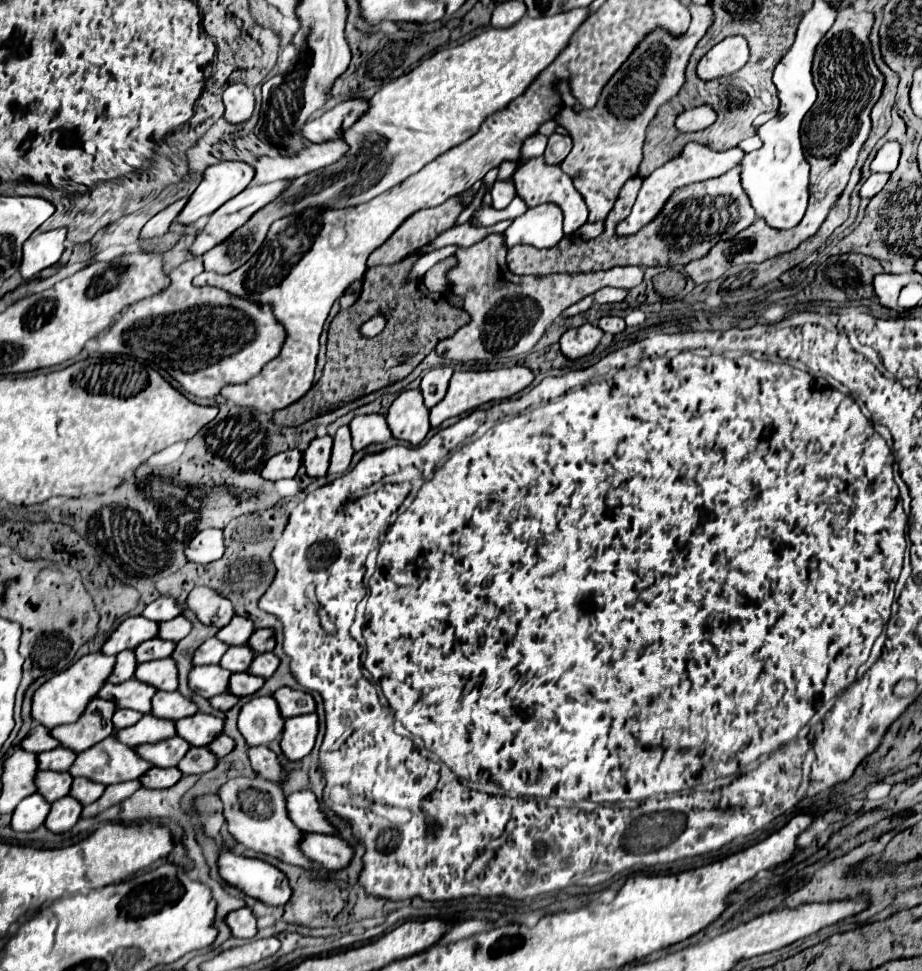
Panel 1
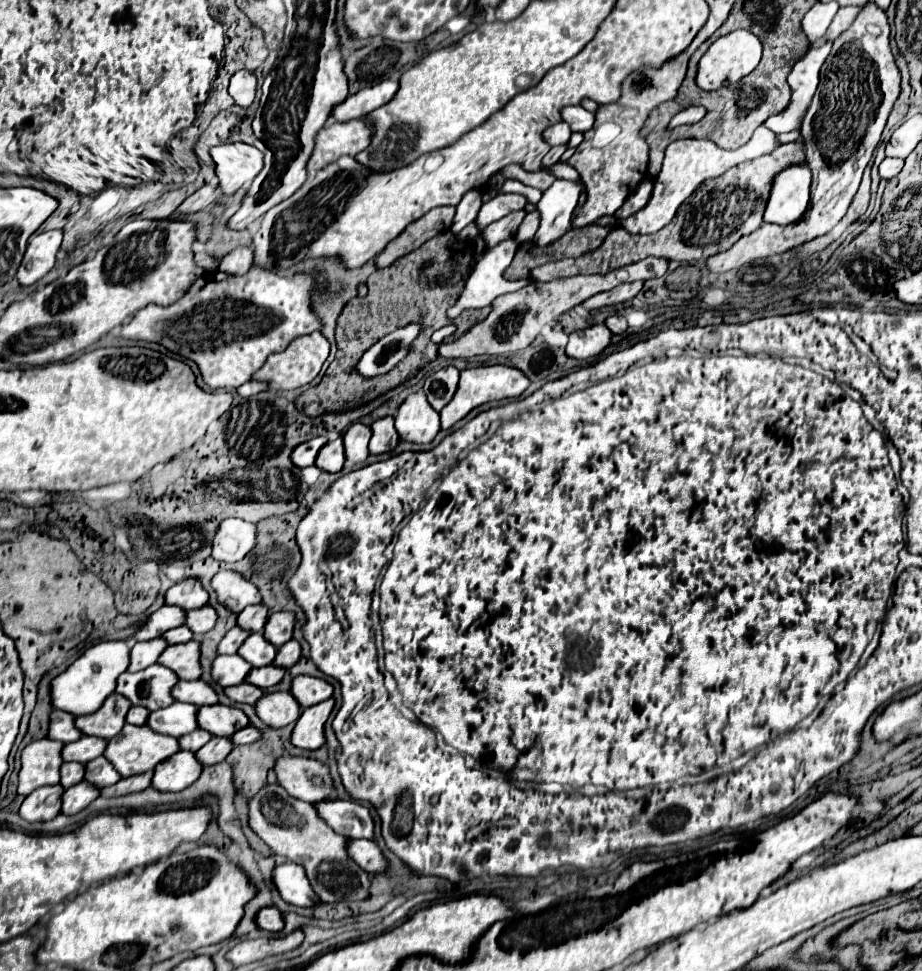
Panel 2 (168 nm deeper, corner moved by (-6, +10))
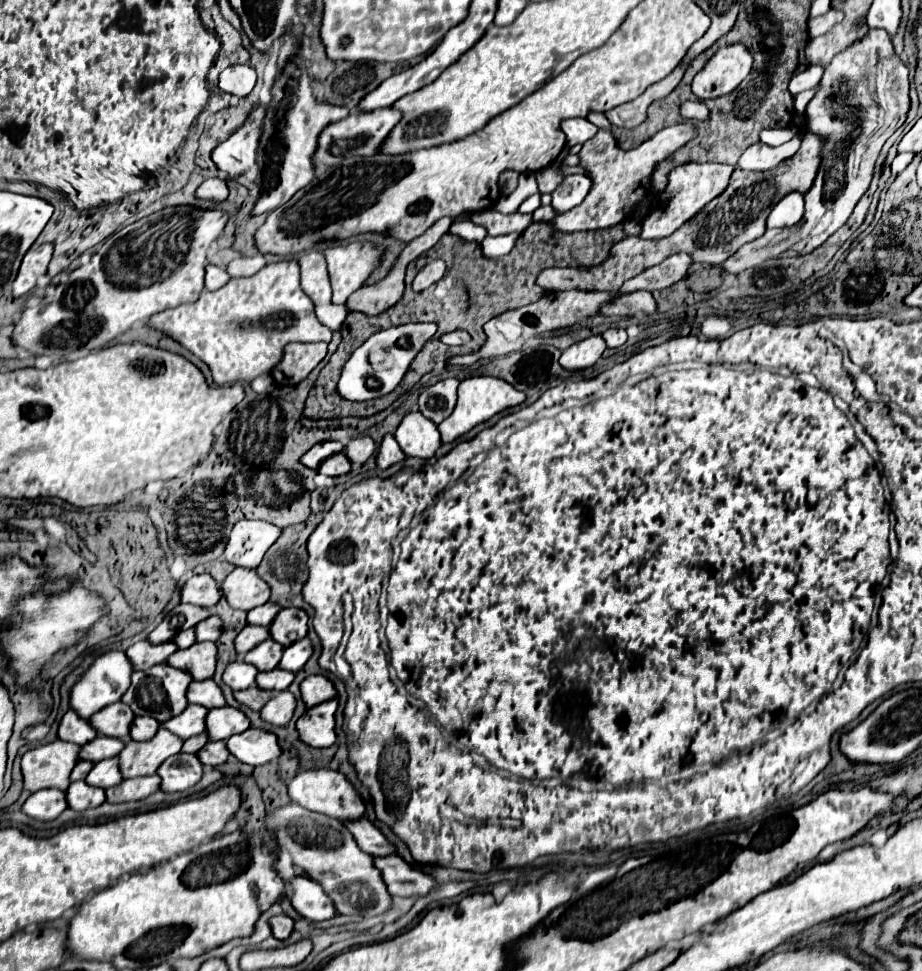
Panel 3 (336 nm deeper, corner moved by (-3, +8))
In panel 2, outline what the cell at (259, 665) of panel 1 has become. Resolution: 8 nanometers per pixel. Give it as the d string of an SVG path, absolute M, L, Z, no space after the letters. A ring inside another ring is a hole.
M290 640L286 644L282 644L276 652L276 658L274 658L274 666L280 666L280 668L290 668L292 664L298 662L302 650L300 650L300 644L296 640Z

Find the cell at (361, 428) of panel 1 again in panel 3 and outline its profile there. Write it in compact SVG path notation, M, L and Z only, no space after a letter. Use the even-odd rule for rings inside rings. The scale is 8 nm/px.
M387 434L387 436L383 438L383 442L381 442L381 446L379 446L377 468L379 468L379 470L387 470L387 468L391 468L393 464L403 462L403 460L405 460L405 454L401 452L397 440L395 440L391 434Z

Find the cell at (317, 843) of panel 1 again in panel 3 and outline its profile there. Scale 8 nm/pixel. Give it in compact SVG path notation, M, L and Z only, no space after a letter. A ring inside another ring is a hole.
M399 856L377 860L377 868L393 896L427 896L437 886L433 874L407 864Z

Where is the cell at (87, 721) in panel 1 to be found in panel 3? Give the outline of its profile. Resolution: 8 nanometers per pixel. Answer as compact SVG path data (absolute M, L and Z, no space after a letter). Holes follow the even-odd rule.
M117 702L117 704L111 704L111 706L103 708L95 716L91 716L89 722L103 736L125 738L125 736L129 736L129 728L131 728L133 718L135 718L135 714L131 712L131 708L123 702Z

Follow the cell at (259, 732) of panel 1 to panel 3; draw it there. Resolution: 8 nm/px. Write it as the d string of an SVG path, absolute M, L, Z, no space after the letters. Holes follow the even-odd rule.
M289 690L279 692L265 704L265 708L261 710L261 718L273 726L285 726L293 718L295 706L295 696Z

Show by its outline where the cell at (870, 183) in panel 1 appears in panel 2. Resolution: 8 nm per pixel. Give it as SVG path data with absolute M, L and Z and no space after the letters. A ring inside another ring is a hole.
M884 158L882 164L880 164L880 168L878 168L880 178L882 180L894 178L902 170L902 164L904 164L904 160L900 160L900 158Z

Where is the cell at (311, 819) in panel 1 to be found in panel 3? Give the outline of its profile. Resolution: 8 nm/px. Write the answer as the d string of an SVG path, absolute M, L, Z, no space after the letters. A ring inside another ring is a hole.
M367 818L365 820L357 820L357 824L345 824L349 828L349 832L353 832L359 848L371 856L391 856L395 854L395 846L383 836L383 832L373 826Z

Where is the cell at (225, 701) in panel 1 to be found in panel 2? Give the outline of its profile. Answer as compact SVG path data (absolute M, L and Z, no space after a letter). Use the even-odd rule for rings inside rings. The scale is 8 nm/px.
M242 682L242 684L236 684L236 686L228 686L224 688L224 694L232 700L232 702L246 702L246 704L254 704L260 696L262 696L262 690L248 684L248 682Z

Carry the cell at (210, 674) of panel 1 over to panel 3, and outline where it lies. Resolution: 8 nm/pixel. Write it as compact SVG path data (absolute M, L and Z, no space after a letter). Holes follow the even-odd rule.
M239 660L237 664L229 664L229 668L223 674L223 682L227 686L231 686L233 690L245 690L249 686L255 686L255 676L257 676L257 668Z

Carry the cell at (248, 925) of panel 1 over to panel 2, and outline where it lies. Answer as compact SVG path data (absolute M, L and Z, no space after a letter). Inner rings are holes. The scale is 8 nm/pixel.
M266 906L266 908L262 908L262 910L256 914L254 922L256 922L258 928L268 930L268 932L278 932L278 930L282 930L282 926L284 926L282 912L280 912L276 906Z

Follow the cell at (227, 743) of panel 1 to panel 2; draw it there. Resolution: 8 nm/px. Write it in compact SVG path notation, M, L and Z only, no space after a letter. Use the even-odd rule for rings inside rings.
M246 726L246 728L238 730L238 732L234 732L230 738L232 738L234 744L250 744L250 742L260 738L260 730L256 730L254 726Z

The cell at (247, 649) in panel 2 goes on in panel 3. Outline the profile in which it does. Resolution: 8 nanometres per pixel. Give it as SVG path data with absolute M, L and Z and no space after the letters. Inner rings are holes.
M269 638L263 644L259 644L257 648L253 648L251 652L247 652L243 656L243 660L253 664L261 672L267 672L279 664L281 656L283 656L283 646L279 642L275 642L273 638Z

